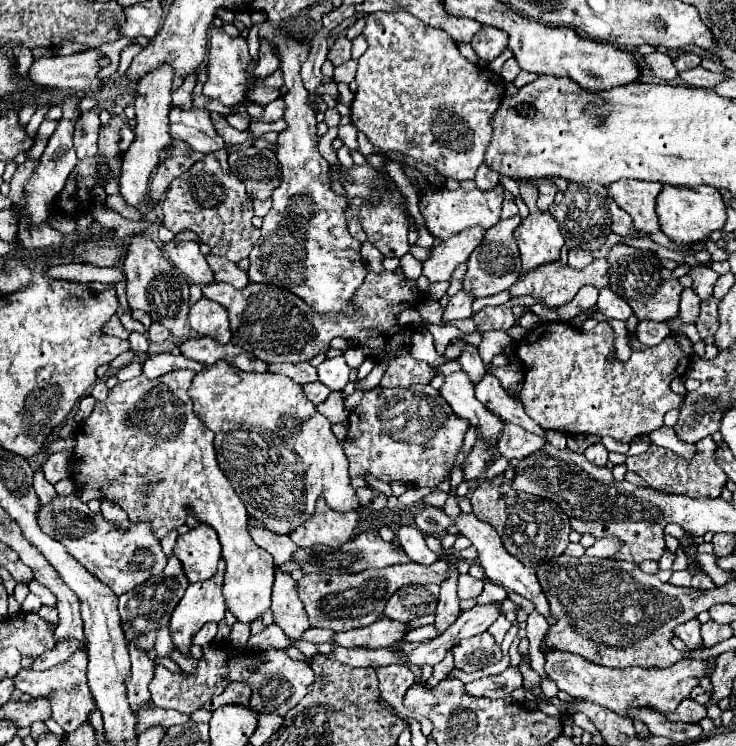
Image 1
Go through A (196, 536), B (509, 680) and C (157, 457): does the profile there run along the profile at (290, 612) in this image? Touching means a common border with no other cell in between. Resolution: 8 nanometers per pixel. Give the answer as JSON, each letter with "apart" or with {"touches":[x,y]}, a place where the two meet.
{"A":"apart","B":"apart","C":{"touches":[272,586]}}

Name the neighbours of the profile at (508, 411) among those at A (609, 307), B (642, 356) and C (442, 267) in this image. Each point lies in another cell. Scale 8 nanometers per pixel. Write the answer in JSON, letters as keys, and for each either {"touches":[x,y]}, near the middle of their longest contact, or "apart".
{"A":"apart","B":{"touches":[528,415]},"C":"apart"}

